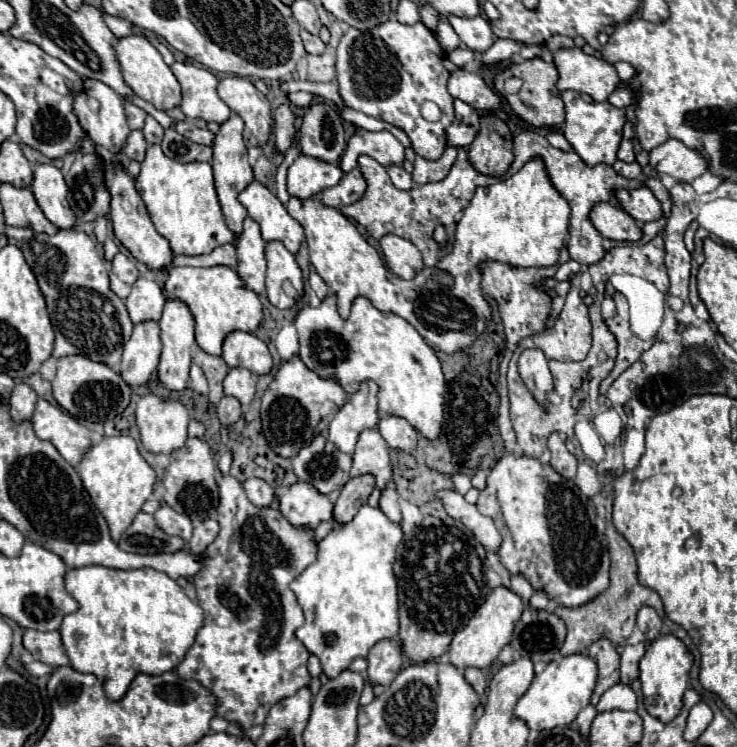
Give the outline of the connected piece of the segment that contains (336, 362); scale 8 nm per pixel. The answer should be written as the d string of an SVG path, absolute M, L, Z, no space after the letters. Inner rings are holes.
M330 293L318 307L306 305L294 319L294 327L298 331L300 339L300 359L304 365L312 371L316 371L320 377L332 377L332 373L338 377L340 385L346 393L356 391L360 381L372 379L378 385L378 405L380 413L384 415L398 415L404 417L414 425L418 433L422 433L428 439L436 439L440 435L440 427L444 423L444 389L446 381L440 369L440 361L434 353L434 349L424 341L424 337L402 317L394 313L384 313L376 309L366 297L356 297L350 309L350 315L346 319L340 317L336 307L336 295Z

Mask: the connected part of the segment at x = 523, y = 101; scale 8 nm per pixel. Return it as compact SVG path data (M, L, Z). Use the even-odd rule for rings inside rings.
M528 59L524 63L520 63L522 71L520 71L520 79L522 79L522 87L518 93L508 93L504 89L506 81L508 79L516 79L518 77L518 71L516 71L518 65L510 65L508 69L504 69L498 79L496 79L496 89L500 95L504 95L510 103L510 107L514 109L514 113L534 125L534 127L560 127L564 123L564 105L562 105L562 99L560 99L560 91L556 89L556 79L558 79L558 71L552 63L544 63L542 59Z

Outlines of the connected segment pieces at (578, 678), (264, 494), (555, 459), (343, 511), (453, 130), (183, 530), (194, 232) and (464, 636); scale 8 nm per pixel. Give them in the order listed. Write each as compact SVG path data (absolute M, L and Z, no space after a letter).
M576 653L576 655L562 657L560 661L552 661L542 673L534 677L530 689L518 699L514 713L516 717L524 719L530 729L536 729L536 731L570 725L580 713L580 709L590 703L596 675L598 675L596 661L584 653Z
M248 479L244 481L244 489L248 499L256 505L256 507L268 507L274 499L274 487L268 485L262 479Z
M552 433L550 439L548 439L548 447L552 451L552 459L550 459L550 465L560 473L564 475L566 479L572 479L576 475L576 457L566 449L560 433Z
M360 475L350 479L342 487L342 493L334 503L334 519L338 523L348 523L356 515L356 511L368 501L374 487L376 487L374 475Z
M458 99L454 101L454 109L456 109L456 121L448 127L448 145L468 147L480 131L480 117L488 113L474 109Z
M162 505L154 513L154 519L156 519L158 527L164 533L168 533L168 535L176 535L176 537L180 537L184 541L188 541L190 535L192 535L192 523L190 523L190 519L186 515L182 515L182 513L176 513L168 505Z
M150 145L136 179L136 189L146 203L156 231L168 239L176 255L202 255L210 253L216 245L236 241L220 213L210 163L178 163L166 157L160 145Z
M500 585L500 587L492 589L490 595L486 597L486 601L482 603L482 607L478 607L478 611L464 625L464 629L460 629L454 635L454 639L450 643L450 663L458 669L488 667L498 657L502 647L506 647L510 643L514 625L520 621L520 615L524 609L526 609L526 603L522 601L522 597L516 595L514 591L510 591L508 587Z

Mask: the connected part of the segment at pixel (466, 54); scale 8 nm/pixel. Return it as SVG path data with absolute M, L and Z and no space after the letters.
M458 47L458 49L448 53L448 59L452 63L468 63L468 61L472 61L472 51L466 47Z

